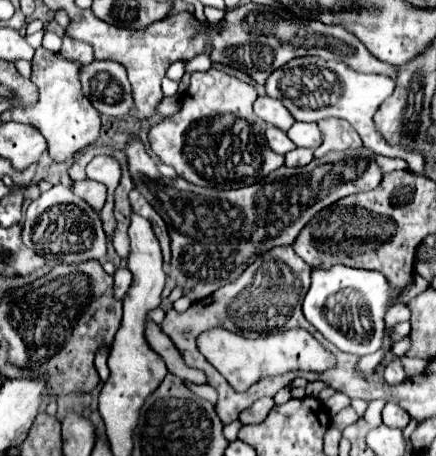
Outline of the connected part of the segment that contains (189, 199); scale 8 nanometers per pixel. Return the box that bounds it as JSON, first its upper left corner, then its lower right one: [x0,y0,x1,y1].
[125,135,383,301]

